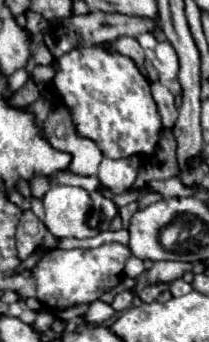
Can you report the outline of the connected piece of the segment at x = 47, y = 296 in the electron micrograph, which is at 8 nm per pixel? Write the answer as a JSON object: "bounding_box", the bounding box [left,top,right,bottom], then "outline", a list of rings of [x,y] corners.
{"bounding_box":[32,242,130,310],"outline":[[[116,242],[102,244],[90,250],[50,250],[32,270],[38,290],[36,298],[42,306],[50,310],[64,310],[76,304],[90,304],[98,300],[104,292],[112,290],[124,278],[124,266],[130,256],[130,248]]]}

